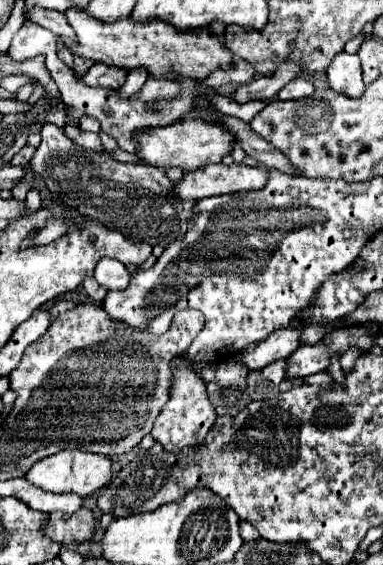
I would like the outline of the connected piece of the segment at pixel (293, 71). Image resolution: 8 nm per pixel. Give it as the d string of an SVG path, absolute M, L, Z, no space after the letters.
M283 61L275 73L263 75L263 77L255 77L249 83L239 85L235 95L233 95L233 101L235 103L249 103L253 99L269 101L281 91L281 87L285 87L291 79L295 79L301 73L303 73L303 69L301 69L299 63Z

